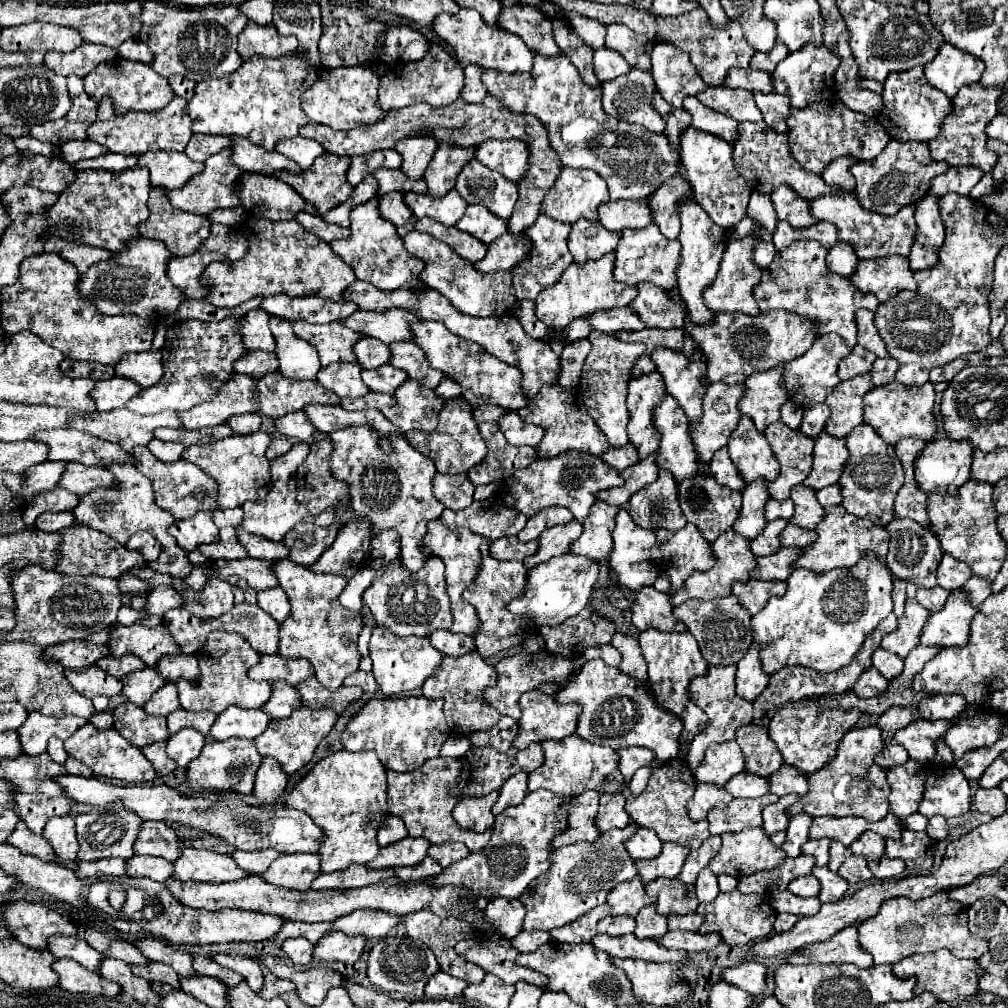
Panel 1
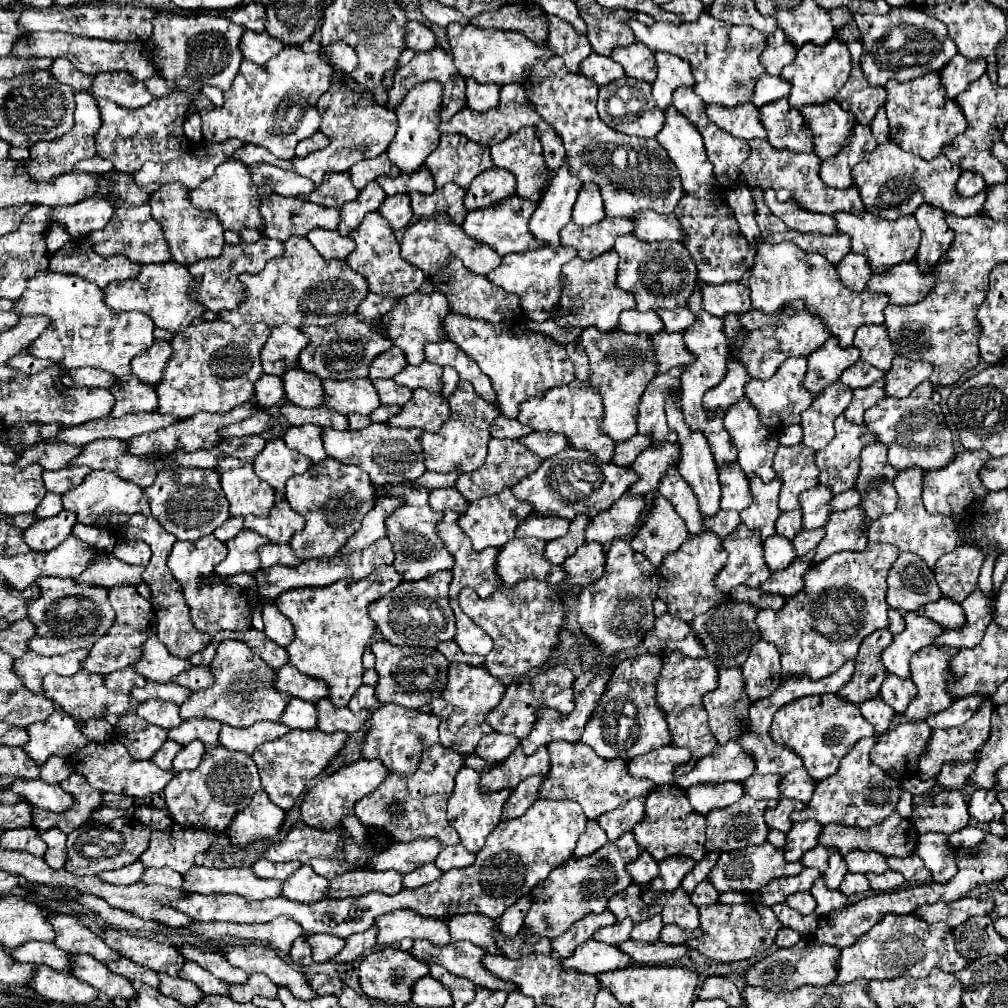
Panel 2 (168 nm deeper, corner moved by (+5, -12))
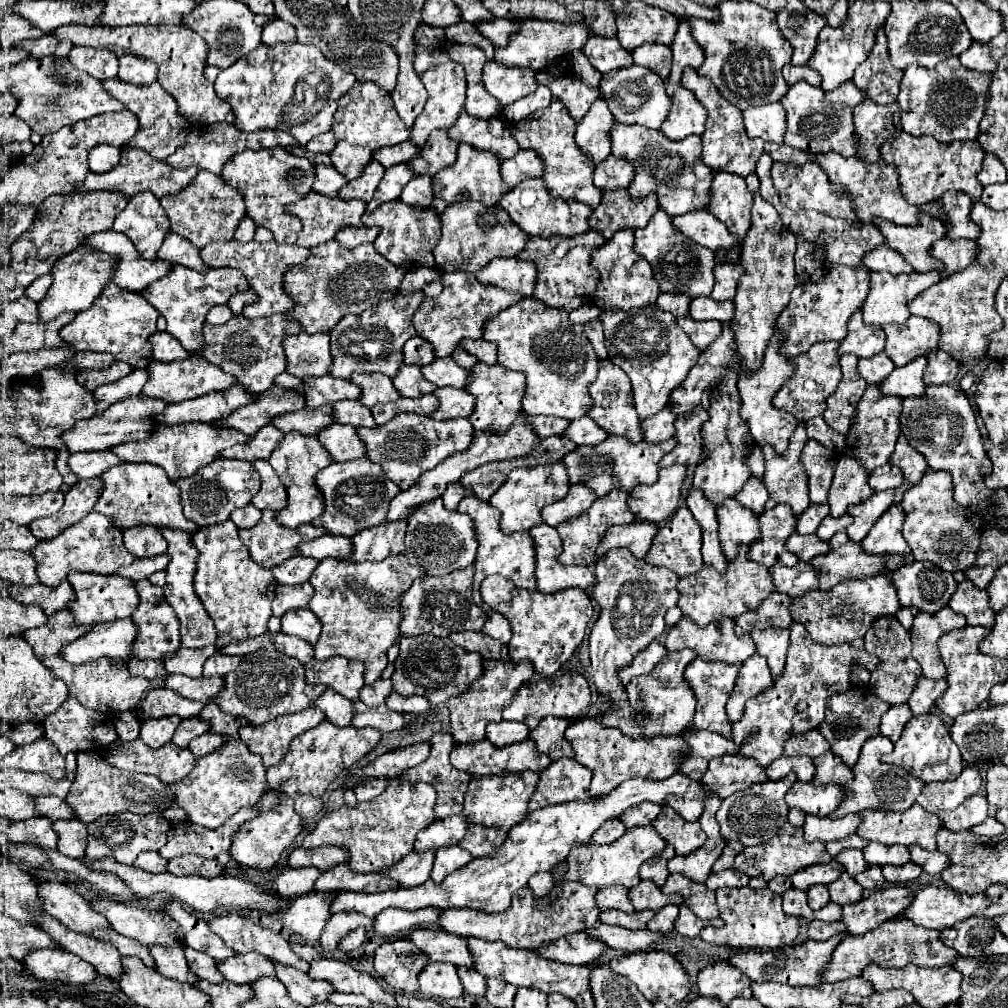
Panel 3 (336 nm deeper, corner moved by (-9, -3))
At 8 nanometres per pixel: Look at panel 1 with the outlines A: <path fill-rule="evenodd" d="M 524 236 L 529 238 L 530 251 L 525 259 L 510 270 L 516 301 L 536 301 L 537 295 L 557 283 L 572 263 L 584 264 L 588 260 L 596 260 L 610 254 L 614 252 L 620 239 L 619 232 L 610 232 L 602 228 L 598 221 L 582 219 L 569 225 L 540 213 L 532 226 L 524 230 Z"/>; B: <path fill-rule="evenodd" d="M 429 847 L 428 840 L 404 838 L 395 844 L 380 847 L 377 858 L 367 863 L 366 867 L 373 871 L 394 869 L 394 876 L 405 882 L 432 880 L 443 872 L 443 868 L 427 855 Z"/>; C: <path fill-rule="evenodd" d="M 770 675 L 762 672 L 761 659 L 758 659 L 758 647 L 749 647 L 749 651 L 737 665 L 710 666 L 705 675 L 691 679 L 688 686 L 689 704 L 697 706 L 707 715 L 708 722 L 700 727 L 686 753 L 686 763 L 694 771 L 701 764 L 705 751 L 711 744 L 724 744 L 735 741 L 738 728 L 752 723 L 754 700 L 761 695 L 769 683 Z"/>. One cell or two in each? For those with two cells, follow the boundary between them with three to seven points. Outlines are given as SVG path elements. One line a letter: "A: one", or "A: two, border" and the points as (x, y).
A: two, border (572, 225), (567, 236), (567, 246), (573, 262)
B: two, border (427, 856), (413, 866), (397, 866), (394, 869)
C: two, border (736, 665), (735, 692), (751, 703)

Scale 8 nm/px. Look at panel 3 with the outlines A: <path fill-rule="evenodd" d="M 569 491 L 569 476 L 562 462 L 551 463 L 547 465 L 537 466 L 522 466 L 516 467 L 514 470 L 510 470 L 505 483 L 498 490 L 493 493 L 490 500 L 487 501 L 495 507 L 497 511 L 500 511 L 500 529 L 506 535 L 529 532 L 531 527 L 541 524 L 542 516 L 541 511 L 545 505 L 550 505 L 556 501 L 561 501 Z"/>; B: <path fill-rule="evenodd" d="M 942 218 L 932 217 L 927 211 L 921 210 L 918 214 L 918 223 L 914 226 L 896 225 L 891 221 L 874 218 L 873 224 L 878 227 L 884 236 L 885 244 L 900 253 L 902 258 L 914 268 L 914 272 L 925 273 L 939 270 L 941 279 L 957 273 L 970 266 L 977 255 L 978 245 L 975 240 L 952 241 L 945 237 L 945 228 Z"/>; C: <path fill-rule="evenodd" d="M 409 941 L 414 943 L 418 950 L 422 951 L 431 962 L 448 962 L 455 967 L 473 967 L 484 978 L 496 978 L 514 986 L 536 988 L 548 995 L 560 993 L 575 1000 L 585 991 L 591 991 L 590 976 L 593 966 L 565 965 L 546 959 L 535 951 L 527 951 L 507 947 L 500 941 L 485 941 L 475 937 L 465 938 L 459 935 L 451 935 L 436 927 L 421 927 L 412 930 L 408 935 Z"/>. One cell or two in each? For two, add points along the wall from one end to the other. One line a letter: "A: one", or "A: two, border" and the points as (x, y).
A: one
B: two, border (944, 237), (936, 240), (928, 251), (942, 266), (940, 270)
C: two, border (467, 938), (466, 946), (473, 957), (475, 967)

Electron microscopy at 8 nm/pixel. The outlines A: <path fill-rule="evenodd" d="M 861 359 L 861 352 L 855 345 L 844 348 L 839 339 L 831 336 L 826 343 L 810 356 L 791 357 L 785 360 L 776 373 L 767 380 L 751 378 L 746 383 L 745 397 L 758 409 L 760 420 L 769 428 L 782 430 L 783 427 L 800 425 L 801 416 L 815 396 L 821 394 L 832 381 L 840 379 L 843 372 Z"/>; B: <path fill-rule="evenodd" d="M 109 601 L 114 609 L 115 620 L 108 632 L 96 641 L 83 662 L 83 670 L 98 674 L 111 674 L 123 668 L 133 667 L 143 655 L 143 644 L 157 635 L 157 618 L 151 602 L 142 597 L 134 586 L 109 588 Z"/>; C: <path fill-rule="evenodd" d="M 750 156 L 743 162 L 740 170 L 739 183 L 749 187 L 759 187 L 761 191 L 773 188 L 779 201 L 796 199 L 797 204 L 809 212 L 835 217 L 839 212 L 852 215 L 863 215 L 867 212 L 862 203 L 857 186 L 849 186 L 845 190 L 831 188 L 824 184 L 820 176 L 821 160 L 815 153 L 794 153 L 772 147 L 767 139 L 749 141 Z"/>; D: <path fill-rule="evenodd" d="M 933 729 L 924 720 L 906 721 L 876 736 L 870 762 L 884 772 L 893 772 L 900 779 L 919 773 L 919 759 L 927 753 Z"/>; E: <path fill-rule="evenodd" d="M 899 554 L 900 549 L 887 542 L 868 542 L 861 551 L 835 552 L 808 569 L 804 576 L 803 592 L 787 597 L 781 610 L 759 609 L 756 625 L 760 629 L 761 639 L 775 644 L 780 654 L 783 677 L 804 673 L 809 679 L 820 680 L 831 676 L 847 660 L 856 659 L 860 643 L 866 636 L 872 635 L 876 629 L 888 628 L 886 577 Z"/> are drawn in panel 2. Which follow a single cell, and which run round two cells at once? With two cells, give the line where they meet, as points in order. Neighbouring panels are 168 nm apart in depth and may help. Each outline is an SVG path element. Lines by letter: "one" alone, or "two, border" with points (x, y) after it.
A: two, border (807, 357), (807, 370), (802, 384), (815, 395)
B: one
C: one
D: one
E: one

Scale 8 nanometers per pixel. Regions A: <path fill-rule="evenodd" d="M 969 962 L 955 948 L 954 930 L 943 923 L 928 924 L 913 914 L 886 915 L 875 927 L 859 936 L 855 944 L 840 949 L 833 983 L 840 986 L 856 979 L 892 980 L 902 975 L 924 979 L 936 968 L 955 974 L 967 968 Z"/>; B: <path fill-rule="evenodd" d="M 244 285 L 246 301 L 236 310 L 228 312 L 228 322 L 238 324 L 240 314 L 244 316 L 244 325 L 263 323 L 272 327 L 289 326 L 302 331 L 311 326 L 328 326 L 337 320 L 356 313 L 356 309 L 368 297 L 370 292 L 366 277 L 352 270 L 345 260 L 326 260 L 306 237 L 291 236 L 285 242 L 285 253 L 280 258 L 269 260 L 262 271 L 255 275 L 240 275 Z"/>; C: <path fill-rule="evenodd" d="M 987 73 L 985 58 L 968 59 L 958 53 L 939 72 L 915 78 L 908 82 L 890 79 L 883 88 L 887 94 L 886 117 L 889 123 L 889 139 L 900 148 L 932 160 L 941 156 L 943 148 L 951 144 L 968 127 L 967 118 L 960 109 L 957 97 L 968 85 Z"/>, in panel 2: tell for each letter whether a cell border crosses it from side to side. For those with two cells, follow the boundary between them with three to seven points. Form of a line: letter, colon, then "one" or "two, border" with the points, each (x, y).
A: one
B: one
C: two, border (939, 72), (938, 75), (945, 93), (950, 97), (956, 97)

